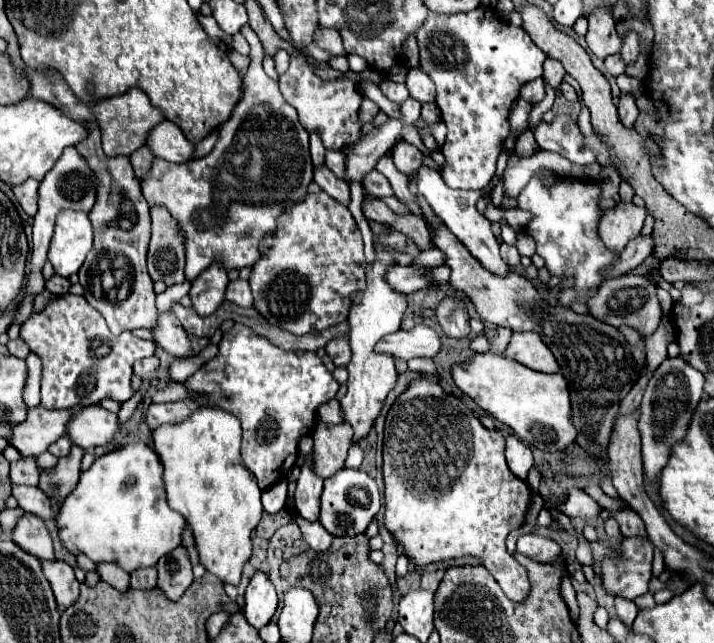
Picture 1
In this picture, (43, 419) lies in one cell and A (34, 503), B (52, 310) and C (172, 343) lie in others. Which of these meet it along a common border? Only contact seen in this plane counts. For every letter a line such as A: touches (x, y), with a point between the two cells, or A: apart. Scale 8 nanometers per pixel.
A: apart
B: touches (54, 409)
C: apart

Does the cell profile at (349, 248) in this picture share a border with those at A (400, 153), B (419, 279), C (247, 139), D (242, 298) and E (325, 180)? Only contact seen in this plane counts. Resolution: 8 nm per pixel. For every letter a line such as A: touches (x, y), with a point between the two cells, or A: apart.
A: apart
B: apart
C: touches (274, 229)
D: touches (251, 292)
E: touches (334, 198)

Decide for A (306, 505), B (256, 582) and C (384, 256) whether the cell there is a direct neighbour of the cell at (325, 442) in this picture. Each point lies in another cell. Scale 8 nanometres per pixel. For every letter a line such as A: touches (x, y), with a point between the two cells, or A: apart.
A: touches (314, 470)
B: apart
C: touches (350, 427)

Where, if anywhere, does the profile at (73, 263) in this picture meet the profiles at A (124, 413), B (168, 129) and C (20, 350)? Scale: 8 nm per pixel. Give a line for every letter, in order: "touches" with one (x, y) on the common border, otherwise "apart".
A: apart
B: apart
C: apart

